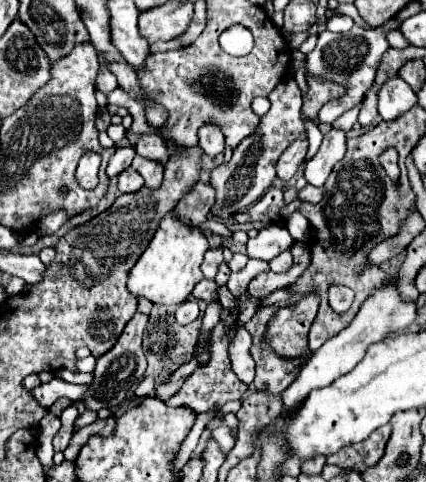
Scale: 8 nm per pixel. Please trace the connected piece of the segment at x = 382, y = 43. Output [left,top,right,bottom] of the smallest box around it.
[306,25,390,123]

